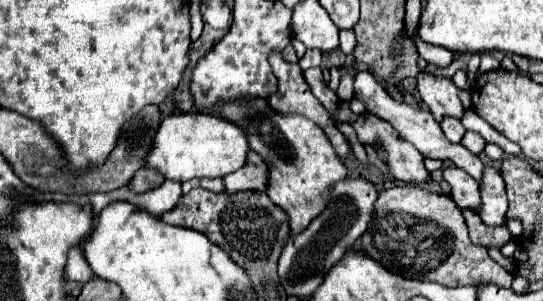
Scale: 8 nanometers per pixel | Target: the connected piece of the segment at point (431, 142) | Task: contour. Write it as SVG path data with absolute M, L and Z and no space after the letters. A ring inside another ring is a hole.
M360 71L356 75L356 81L354 81L354 97L358 101L362 101L366 105L366 111L368 113L374 113L376 117L382 117L386 119L388 123L392 123L394 129L398 129L400 137L408 139L424 157L430 157L430 159L442 159L442 161L452 161L456 167L464 169L470 177L474 177L476 181L482 179L482 173L484 173L484 163L480 161L478 155L472 155L466 147L462 145L452 145L448 143L448 139L444 139L444 133L440 131L440 123L436 123L436 119L432 117L432 113L424 107L414 107L414 105L408 105L408 103L398 103L394 101L384 89L380 83L376 83L376 79L368 73L368 71Z

